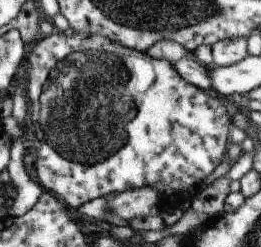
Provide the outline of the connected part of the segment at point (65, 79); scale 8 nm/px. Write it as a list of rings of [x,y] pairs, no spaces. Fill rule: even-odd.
[[[54,31],[52,35],[44,36],[33,45],[33,49],[26,53],[24,63],[27,63],[27,95],[31,101],[29,119],[33,123],[33,131],[37,140],[37,161],[35,171],[39,177],[39,184],[43,190],[48,190],[60,201],[69,207],[80,208],[84,203],[93,201],[99,197],[112,197],[129,189],[139,187],[153,187],[159,193],[159,215],[167,214],[177,208],[177,204],[183,197],[194,196],[197,185],[207,179],[215,167],[222,163],[225,157],[225,147],[229,137],[229,131],[233,128],[232,119],[227,115],[227,109],[219,97],[209,95],[195,85],[185,81],[165,58],[153,58],[147,52],[135,51],[121,45],[119,41],[111,41],[99,34],[90,34],[81,37],[75,32],[73,35],[65,35],[63,31]]]

